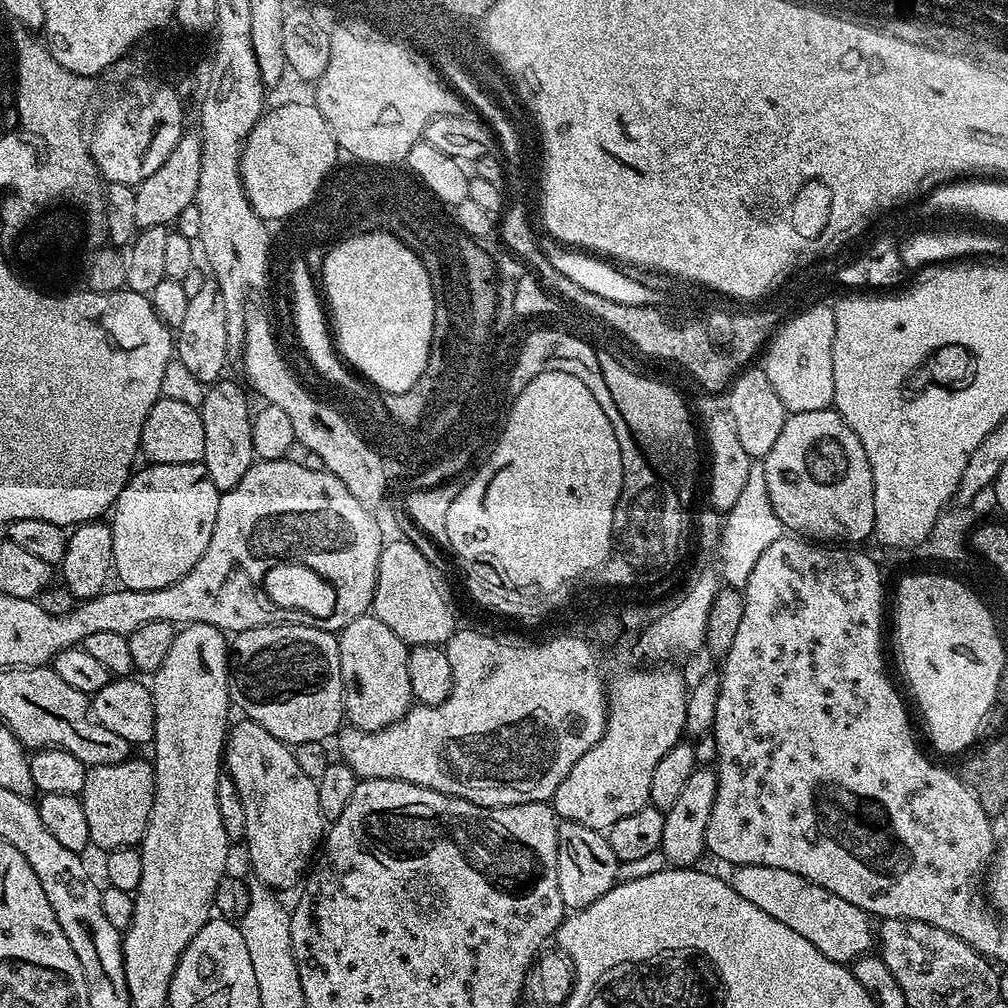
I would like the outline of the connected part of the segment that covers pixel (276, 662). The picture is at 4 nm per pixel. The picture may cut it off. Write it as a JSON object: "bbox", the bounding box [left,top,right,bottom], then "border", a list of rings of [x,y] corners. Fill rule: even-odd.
{"bbox":[228,622,346,746],"border":[[[308,622],[300,623],[304,624],[245,627],[233,637],[229,655],[228,690],[231,703],[235,707],[237,705],[247,719],[262,726],[274,738],[289,746],[302,742],[331,741],[341,731],[346,720],[338,639],[319,626],[312,625],[311,628]]]}

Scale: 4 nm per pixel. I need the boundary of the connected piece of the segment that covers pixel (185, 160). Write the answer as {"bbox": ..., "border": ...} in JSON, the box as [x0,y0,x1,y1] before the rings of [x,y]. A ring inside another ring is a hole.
{"bbox":[134,130,202,229],"border":[[[188,130],[181,136],[178,146],[170,150],[170,158],[166,158],[150,178],[135,185],[134,222],[137,229],[162,228],[177,220],[180,212],[195,201],[198,170],[202,170],[202,142],[199,131]]]}

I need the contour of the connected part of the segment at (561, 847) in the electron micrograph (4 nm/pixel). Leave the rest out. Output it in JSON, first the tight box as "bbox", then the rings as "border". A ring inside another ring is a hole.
{"bbox":[557,820,618,910],"border":[[[569,820],[557,823],[558,830],[558,890],[562,894],[565,909],[579,910],[598,902],[618,883],[618,861],[610,850],[607,835],[590,826],[582,826]]]}

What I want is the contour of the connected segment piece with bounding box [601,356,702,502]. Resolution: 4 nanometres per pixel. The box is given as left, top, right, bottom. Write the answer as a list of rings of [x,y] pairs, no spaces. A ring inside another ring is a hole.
[[[608,356],[601,357],[603,364],[604,377],[608,381],[608,387],[611,388],[612,394],[616,397],[616,402],[620,406],[618,414],[626,422],[630,434],[636,439],[636,444],[640,452],[648,459],[652,465],[652,471],[665,485],[668,485],[680,496],[681,500],[688,502],[696,492],[696,479],[702,476],[702,448],[696,445],[696,428],[692,425],[692,416],[688,413],[688,404],[671,388],[668,384],[663,384],[663,379],[641,380],[640,377],[632,376],[631,372],[624,371],[620,365]]]

